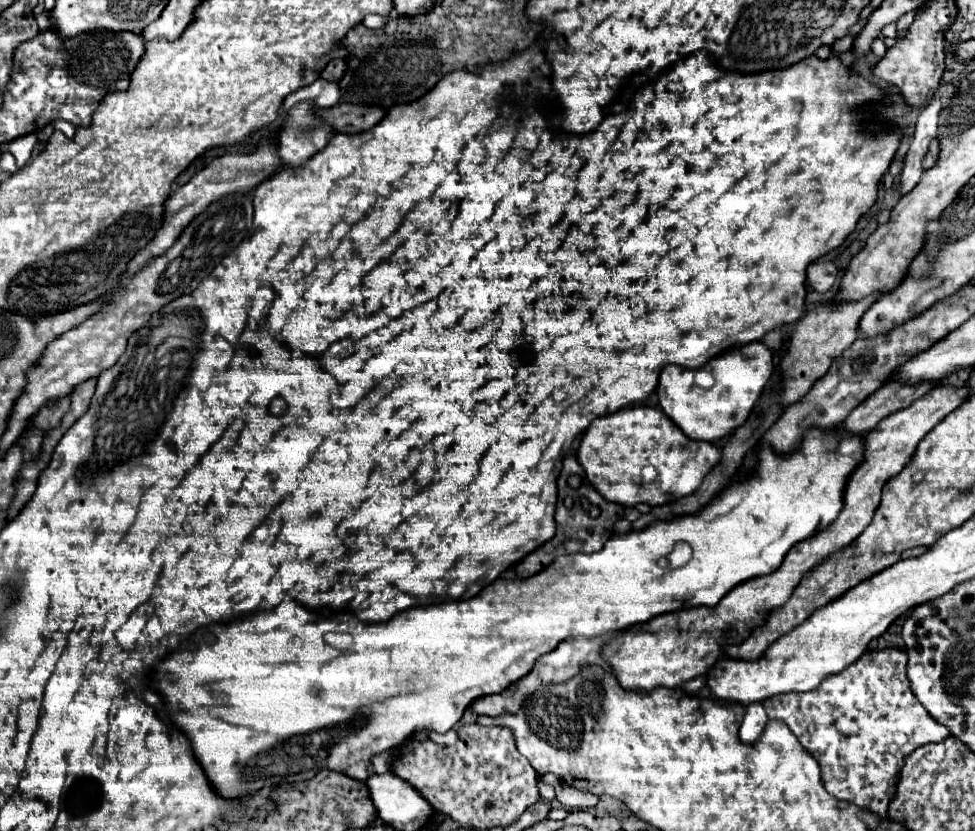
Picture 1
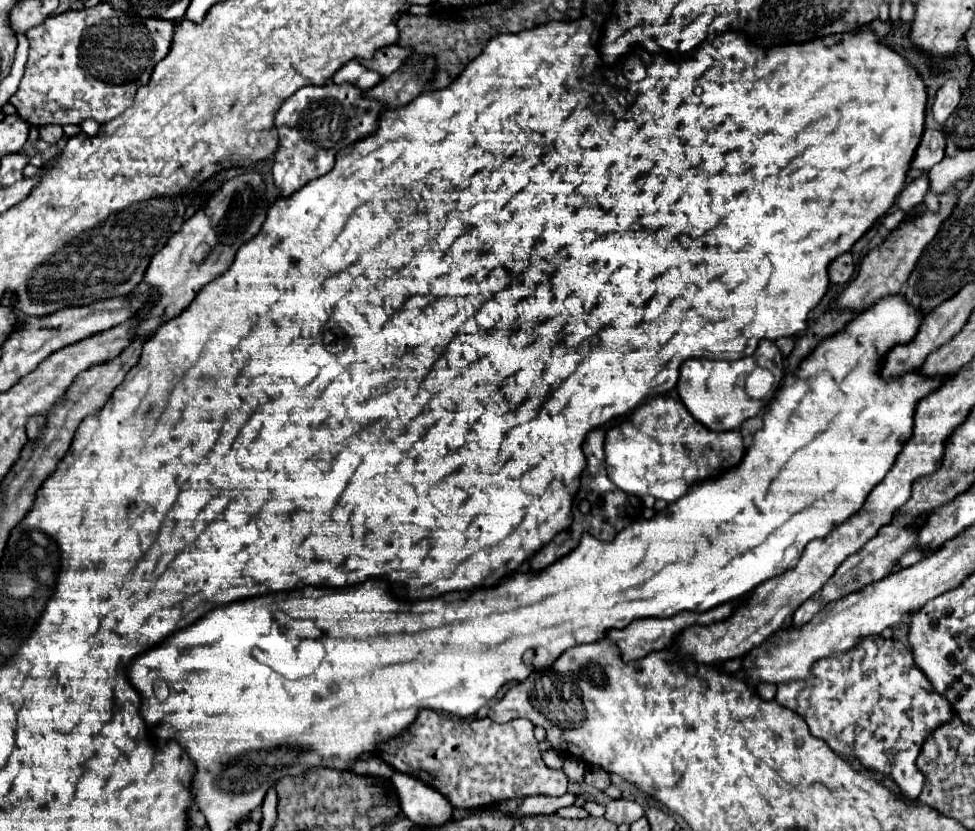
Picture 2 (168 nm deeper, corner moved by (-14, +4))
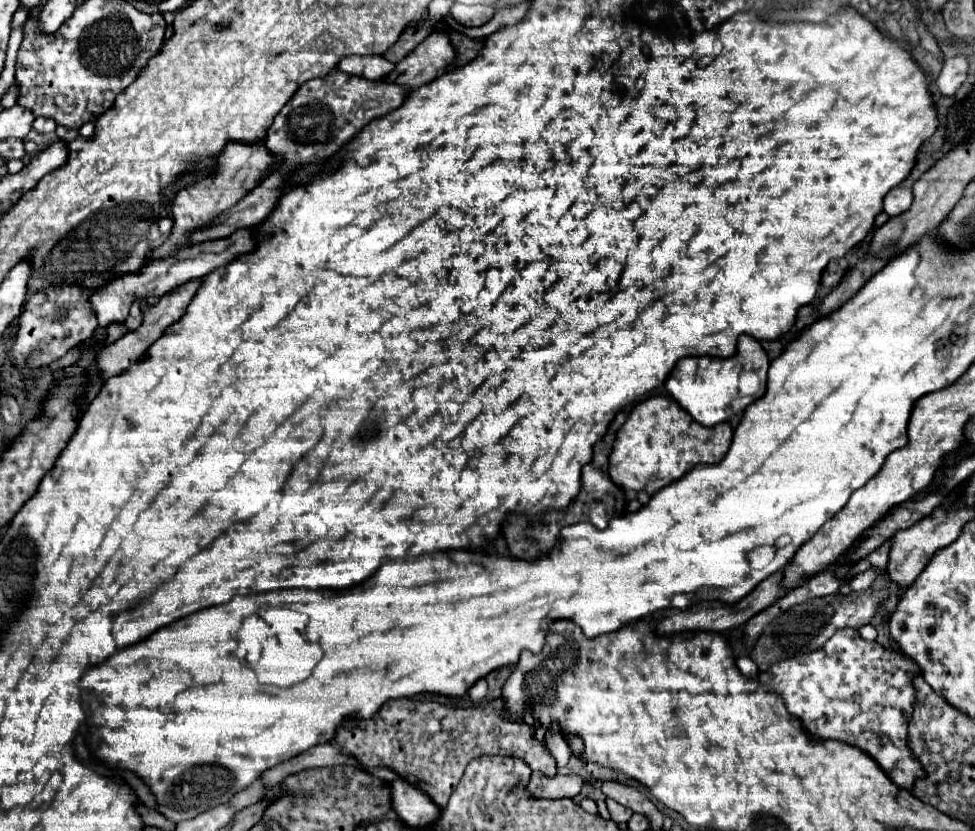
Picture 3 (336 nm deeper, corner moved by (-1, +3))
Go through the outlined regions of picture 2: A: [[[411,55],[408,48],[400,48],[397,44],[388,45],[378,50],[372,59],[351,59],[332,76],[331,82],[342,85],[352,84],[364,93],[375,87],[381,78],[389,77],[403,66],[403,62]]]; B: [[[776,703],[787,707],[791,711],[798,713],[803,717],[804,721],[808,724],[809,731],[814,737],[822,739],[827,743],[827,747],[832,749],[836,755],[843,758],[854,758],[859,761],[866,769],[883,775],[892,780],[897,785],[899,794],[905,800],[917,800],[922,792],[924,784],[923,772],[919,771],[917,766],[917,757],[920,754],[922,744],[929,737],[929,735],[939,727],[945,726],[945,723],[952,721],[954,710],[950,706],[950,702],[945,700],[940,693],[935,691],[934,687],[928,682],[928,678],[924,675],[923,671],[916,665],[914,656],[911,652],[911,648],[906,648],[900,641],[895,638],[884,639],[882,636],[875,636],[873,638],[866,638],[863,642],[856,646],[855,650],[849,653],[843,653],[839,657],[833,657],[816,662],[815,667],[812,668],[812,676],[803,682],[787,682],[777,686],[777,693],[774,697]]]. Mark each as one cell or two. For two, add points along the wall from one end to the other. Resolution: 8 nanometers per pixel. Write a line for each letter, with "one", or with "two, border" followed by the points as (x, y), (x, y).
A: two, border (356, 60), (363, 66), (374, 70), (381, 77)
B: one

